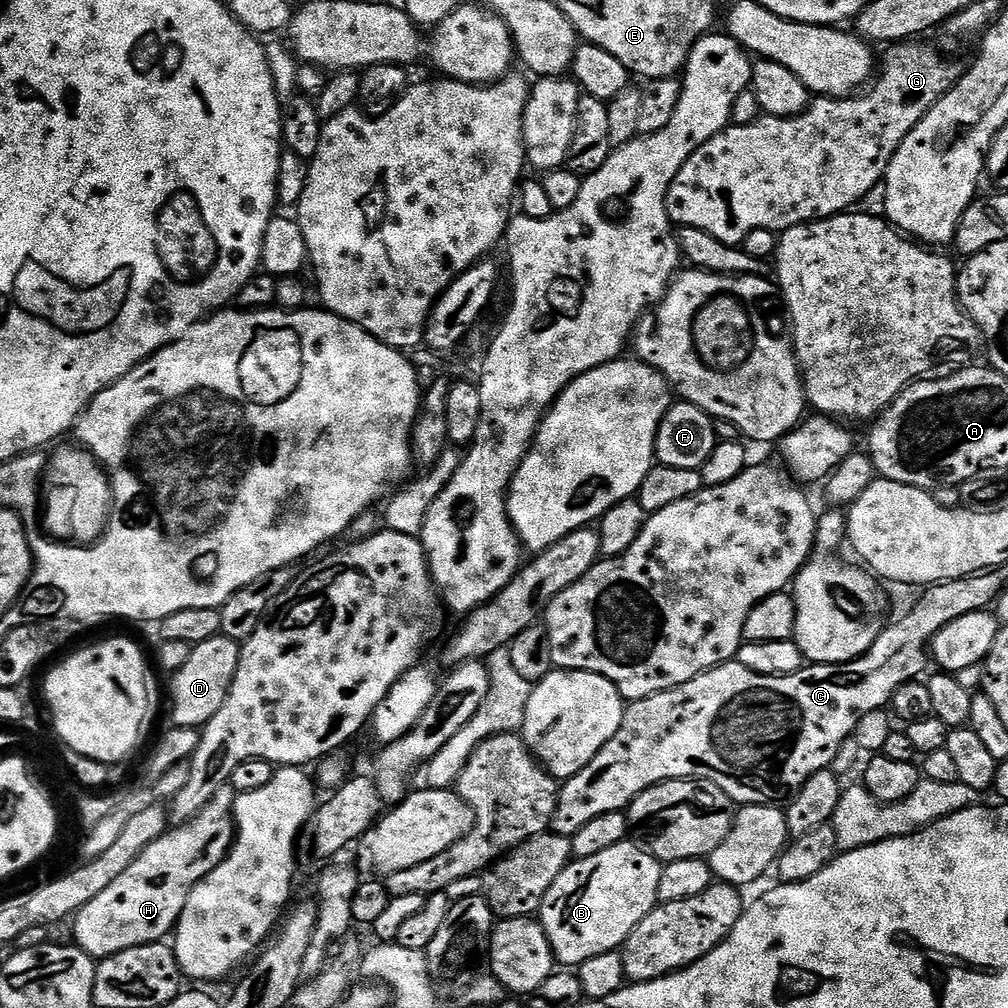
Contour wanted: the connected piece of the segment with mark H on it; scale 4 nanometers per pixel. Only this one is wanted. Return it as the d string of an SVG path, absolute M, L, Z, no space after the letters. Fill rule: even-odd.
M220 796L213 804L208 804L193 820L185 822L181 828L169 827L163 836L157 838L146 850L142 850L139 858L132 863L130 870L118 874L98 898L91 900L85 908L75 913L76 940L75 947L83 950L86 955L93 958L113 956L122 950L130 950L134 946L143 944L155 944L165 939L164 935L171 933L180 920L184 909L184 899L188 897L188 891L218 862L222 862L232 848L232 841L236 835L234 817L230 811L229 797Z

